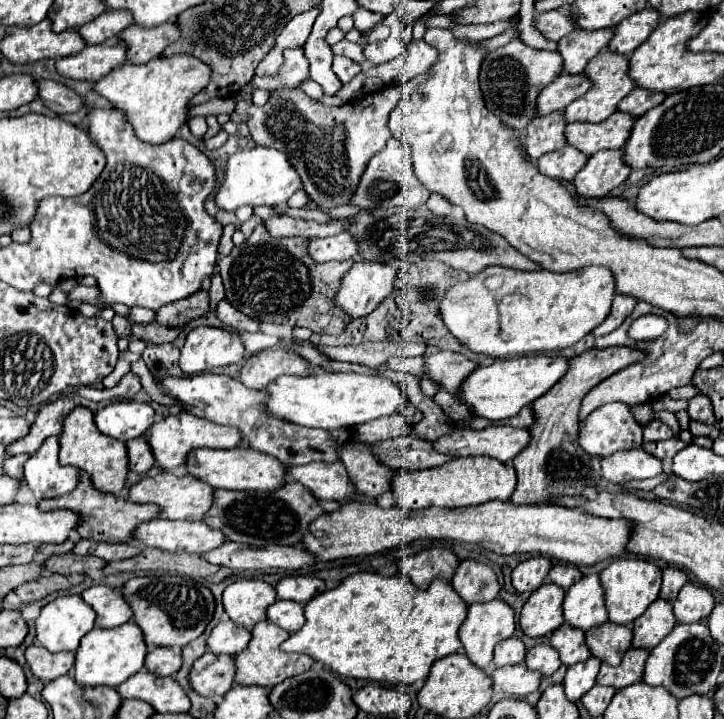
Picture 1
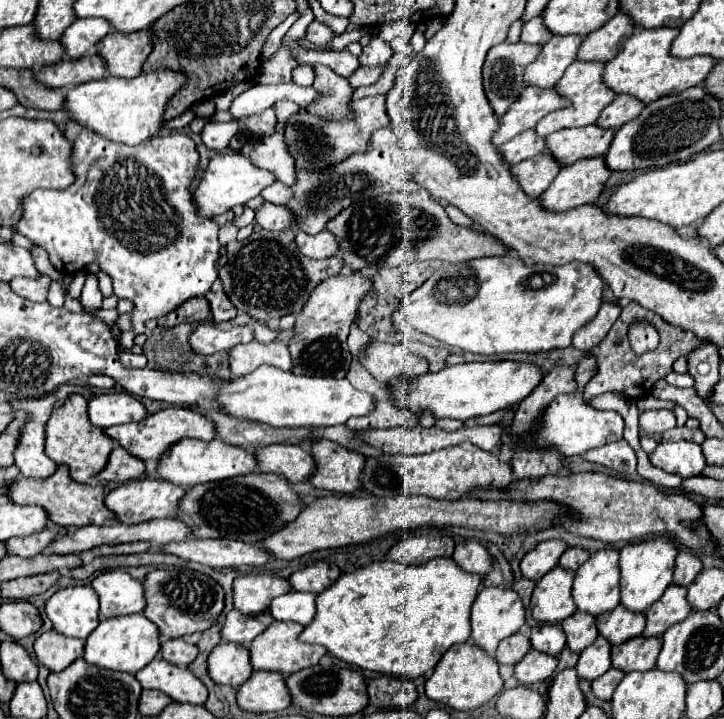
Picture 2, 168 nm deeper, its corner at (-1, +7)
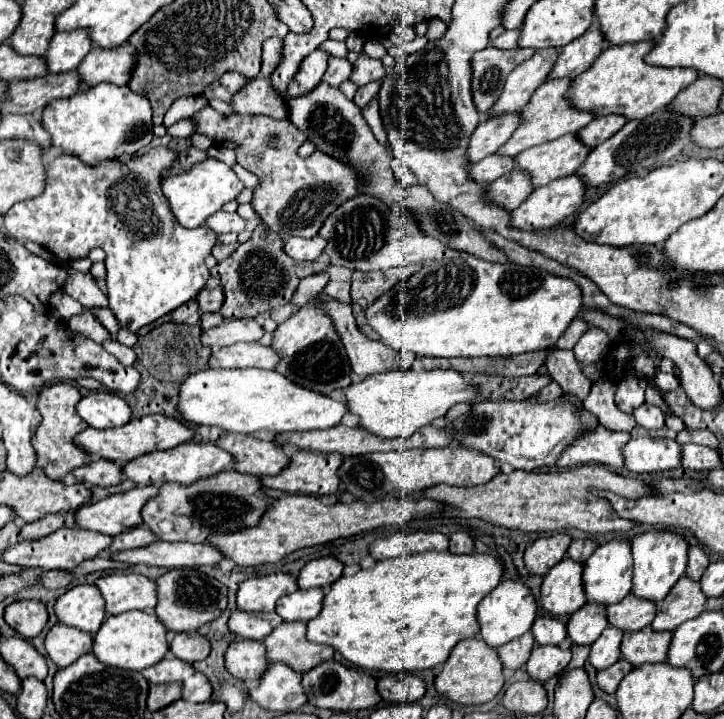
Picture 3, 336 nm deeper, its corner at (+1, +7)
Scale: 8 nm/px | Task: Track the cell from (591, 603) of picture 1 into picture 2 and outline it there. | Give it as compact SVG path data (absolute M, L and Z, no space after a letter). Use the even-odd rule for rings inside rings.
M604 548L594 552L578 570L572 590L578 610L592 616L610 612L620 604L618 550Z

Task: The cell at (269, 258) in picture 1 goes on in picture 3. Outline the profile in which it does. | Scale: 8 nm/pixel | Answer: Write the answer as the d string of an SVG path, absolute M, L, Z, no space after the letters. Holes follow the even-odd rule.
M258 224L252 238L244 244L240 244L232 256L222 260L212 268L212 274L220 278L220 284L224 288L224 306L220 314L224 318L256 318L258 314L266 314L268 308L280 308L290 302L292 294L296 292L298 284L302 278L320 274L328 268L330 264L324 262L312 262L304 264L298 260L292 260L284 252L284 240L280 238L278 232L270 230L264 224Z

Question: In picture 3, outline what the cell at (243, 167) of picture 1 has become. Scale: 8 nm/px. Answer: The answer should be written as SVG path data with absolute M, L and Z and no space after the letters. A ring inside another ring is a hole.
M206 158L204 162L198 162L194 168L190 168L184 174L178 176L166 176L162 180L162 192L170 202L170 208L180 224L186 228L198 228L202 226L212 214L216 214L226 202L236 200L236 196L244 190L244 184L238 180L234 170L226 166L224 162L218 162L214 158Z

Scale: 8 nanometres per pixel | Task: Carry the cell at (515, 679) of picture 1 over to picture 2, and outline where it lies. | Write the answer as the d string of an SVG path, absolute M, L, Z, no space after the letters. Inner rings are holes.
M530 650L524 656L524 660L514 666L514 676L520 684L534 686L538 682L548 680L554 674L556 666L558 666L558 658L546 656L546 654L536 652L536 650Z

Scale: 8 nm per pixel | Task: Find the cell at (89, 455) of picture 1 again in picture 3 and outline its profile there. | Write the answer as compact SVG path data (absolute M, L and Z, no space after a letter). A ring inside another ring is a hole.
M66 382L52 384L40 392L38 410L42 414L42 424L38 426L38 430L32 438L32 446L38 452L38 464L44 466L44 470L48 472L48 476L52 480L62 480L68 472L72 472L74 468L86 466L92 460L92 456L86 450L82 450L80 446L74 444L74 436L88 428L88 424L84 424L84 420L80 420L80 416L76 414L76 404L80 402L80 398L82 396L80 396L78 388L70 386Z

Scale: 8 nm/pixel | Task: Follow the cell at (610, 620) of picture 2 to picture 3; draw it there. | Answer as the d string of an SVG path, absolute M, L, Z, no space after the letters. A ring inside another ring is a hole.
M628 594L622 602L608 606L608 622L610 626L626 632L626 630L642 630L646 628L656 614L656 604L648 600L636 600L636 596Z

